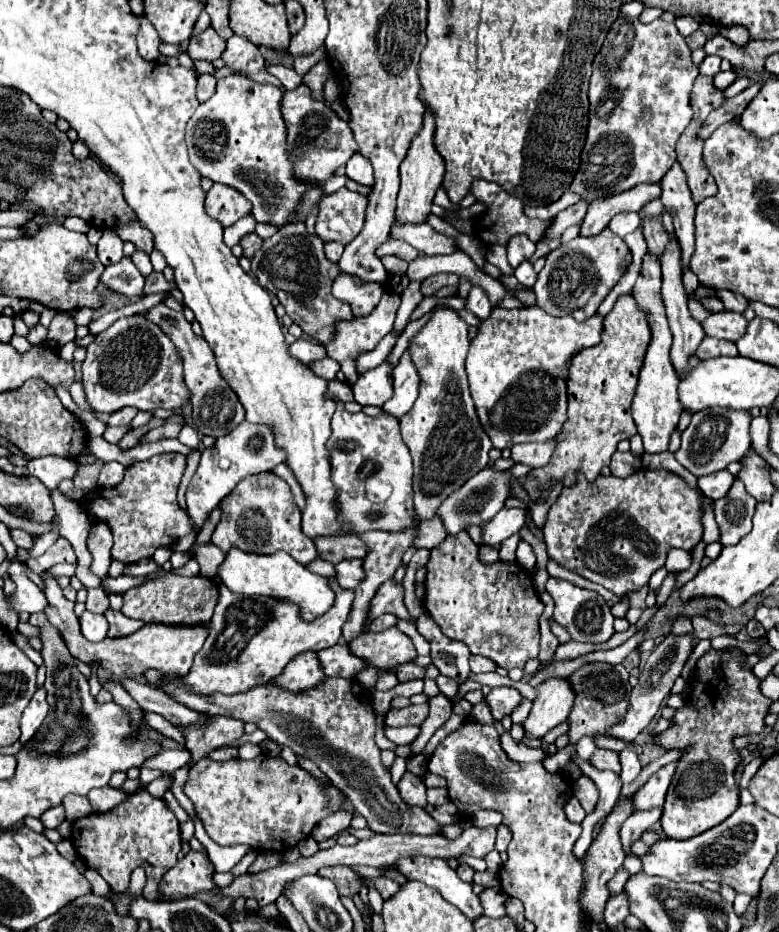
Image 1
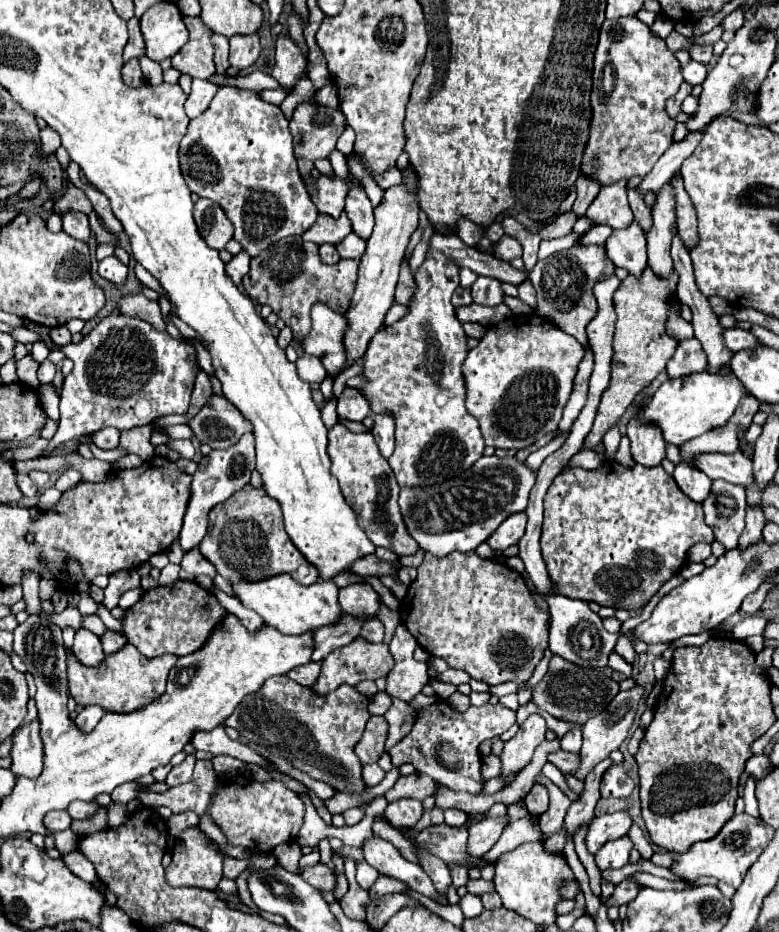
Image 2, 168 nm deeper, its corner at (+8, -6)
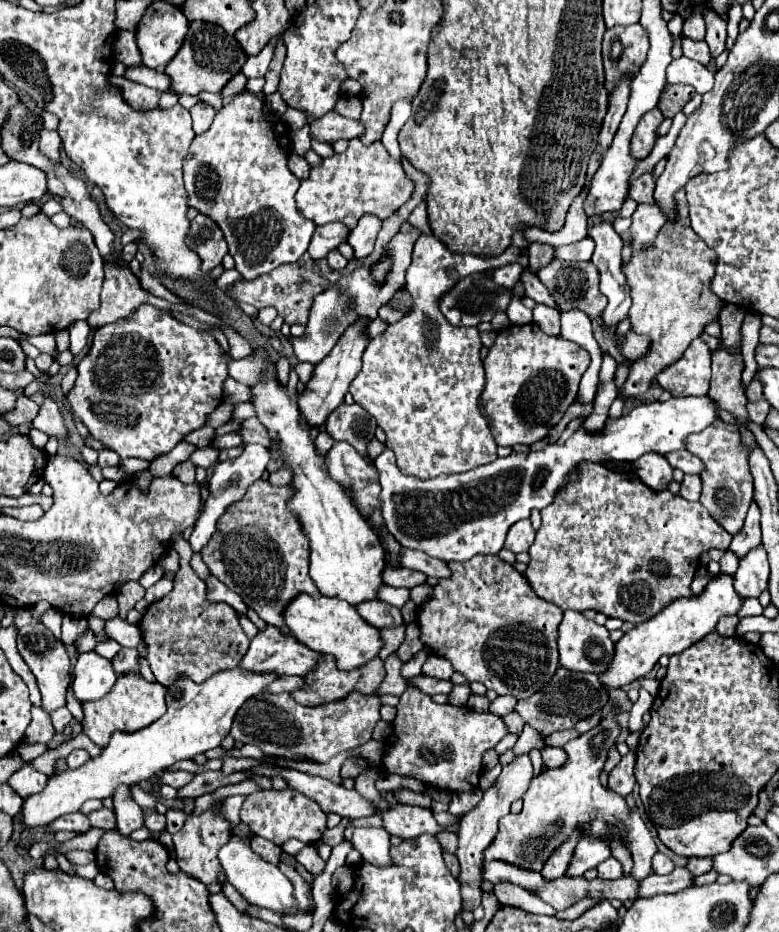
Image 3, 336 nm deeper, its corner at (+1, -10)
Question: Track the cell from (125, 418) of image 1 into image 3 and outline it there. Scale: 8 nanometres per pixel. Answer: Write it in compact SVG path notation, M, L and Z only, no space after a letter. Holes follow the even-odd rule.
M103 448L103 450L99 450L99 460L97 460L97 466L99 468L105 468L105 466L117 466L119 464L119 454L115 454L113 450L107 450L107 448Z

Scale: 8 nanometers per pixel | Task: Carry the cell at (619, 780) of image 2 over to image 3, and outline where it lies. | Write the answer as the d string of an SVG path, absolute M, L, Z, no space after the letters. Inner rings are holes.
M629 752L609 774L609 788L623 798L627 798L635 788L635 776L633 776L635 760L637 760L635 752Z

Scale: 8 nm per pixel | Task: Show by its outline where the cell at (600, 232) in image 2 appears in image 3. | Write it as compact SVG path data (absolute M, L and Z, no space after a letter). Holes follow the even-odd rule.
M587 236L579 242L573 242L569 246L559 246L555 248L555 258L565 260L565 262L583 262L583 260L591 260L595 242Z

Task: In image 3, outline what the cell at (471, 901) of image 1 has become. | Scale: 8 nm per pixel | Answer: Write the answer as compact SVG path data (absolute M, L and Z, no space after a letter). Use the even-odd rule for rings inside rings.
M355 828L351 838L353 848L363 854L363 860L375 866L393 866L389 848L389 834L385 828Z

